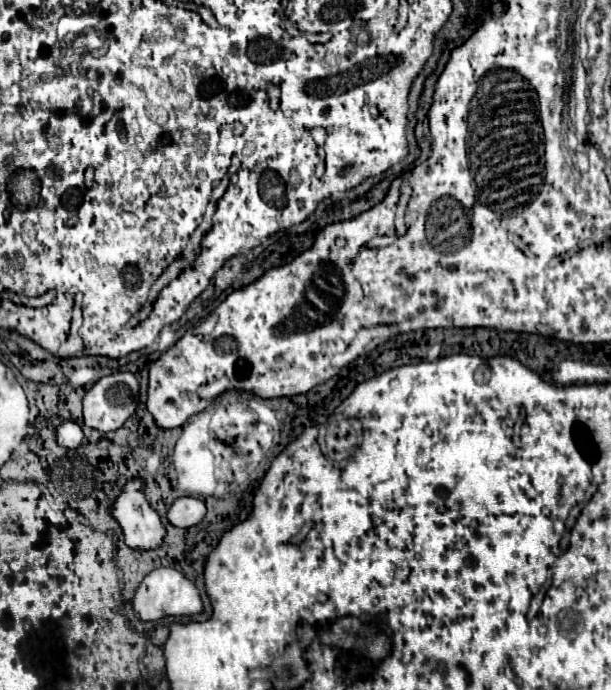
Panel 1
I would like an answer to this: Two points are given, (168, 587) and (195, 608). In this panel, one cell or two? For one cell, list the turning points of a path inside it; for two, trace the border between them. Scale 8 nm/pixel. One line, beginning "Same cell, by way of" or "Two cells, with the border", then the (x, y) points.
Same cell, by way of (173, 606)

